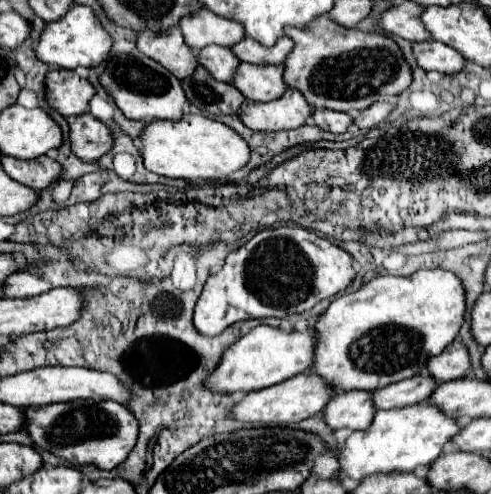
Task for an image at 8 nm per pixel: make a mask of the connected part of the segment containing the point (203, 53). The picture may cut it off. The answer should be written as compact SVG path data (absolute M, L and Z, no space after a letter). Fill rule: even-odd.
M205 46L199 50L199 54L195 52L195 56L199 66L213 74L213 78L219 82L231 82L235 68L239 66L239 60L235 60L233 52L223 46Z

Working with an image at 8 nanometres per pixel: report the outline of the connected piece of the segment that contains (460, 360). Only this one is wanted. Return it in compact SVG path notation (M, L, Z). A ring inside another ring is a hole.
M455 338L439 356L429 358L427 368L429 368L429 374L435 376L439 382L463 378L471 368L469 350L461 342L461 338Z

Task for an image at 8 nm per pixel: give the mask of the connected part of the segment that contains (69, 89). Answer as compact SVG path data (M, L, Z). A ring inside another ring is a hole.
M65 68L49 70L45 86L47 104L65 118L83 114L89 100L95 96L95 88L85 78L79 78L73 70Z

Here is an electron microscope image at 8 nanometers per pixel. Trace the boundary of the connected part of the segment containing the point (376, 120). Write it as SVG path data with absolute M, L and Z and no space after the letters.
M375 102L373 106L369 106L367 110L361 110L361 112L355 112L353 114L353 124L361 130L367 130L367 128L375 128L377 124L381 124L389 112L393 110L393 104L381 104L381 102Z

